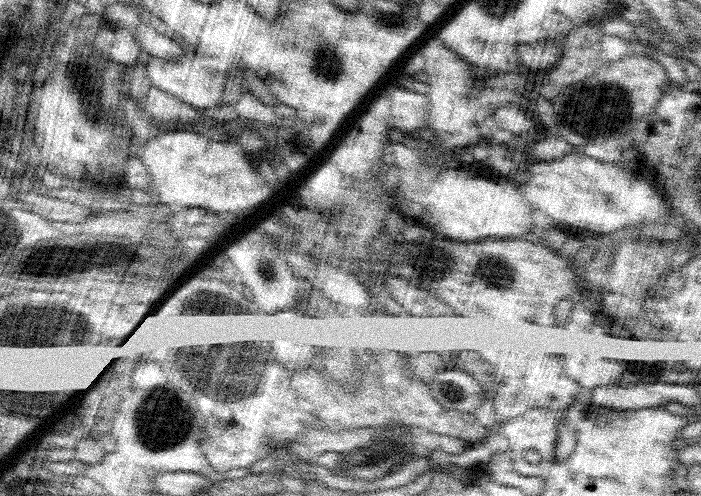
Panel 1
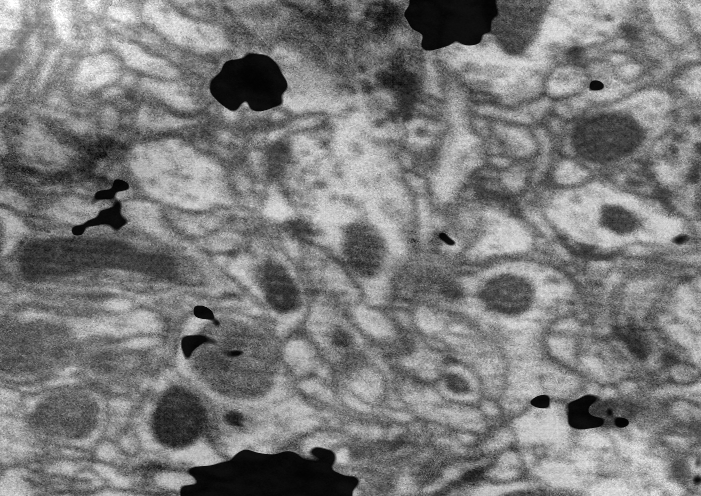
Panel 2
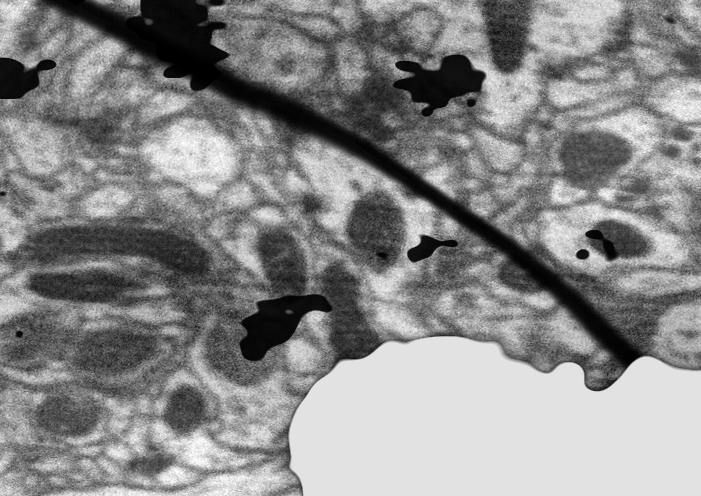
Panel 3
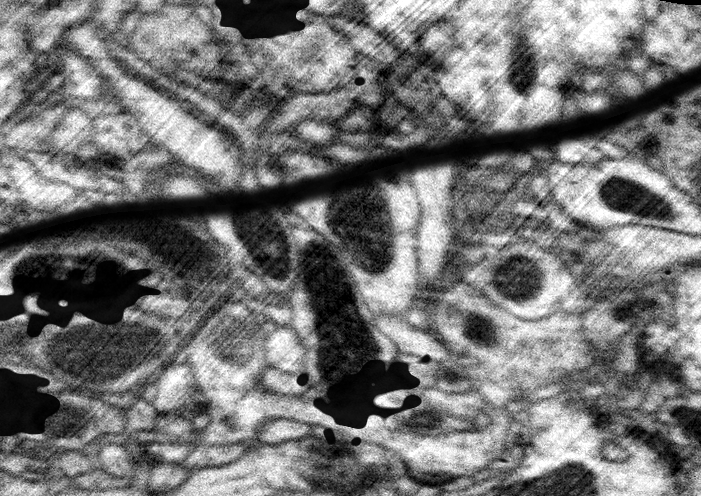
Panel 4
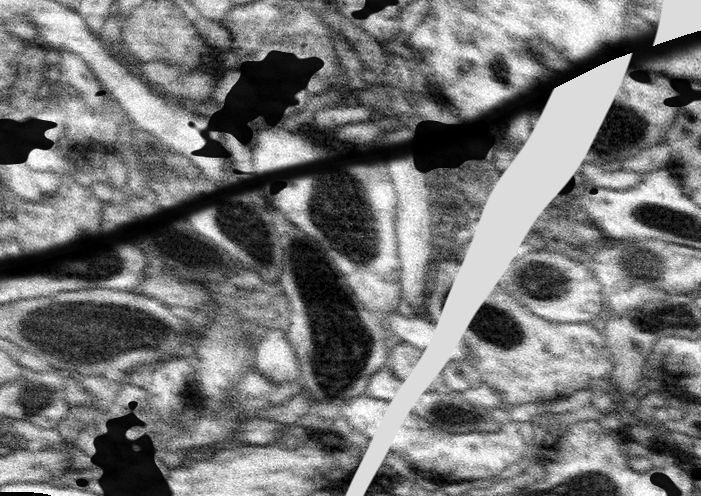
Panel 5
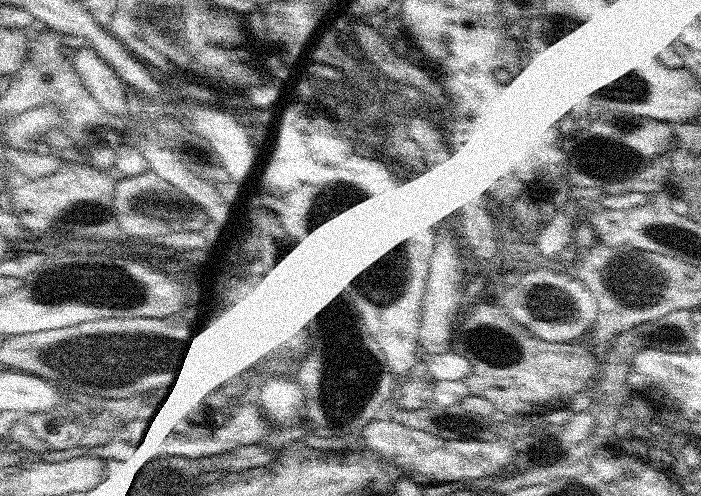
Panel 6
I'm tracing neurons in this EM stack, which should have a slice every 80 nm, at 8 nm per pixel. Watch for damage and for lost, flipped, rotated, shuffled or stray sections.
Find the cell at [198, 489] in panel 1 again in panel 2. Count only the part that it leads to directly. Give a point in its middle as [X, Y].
[168, 481]

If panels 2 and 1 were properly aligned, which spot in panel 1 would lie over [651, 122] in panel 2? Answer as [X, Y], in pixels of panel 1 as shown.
[640, 95]

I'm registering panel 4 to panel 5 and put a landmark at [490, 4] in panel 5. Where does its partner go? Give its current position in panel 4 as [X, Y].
[514, 17]

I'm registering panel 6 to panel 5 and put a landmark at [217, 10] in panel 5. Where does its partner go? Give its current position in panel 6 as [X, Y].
[234, 2]

